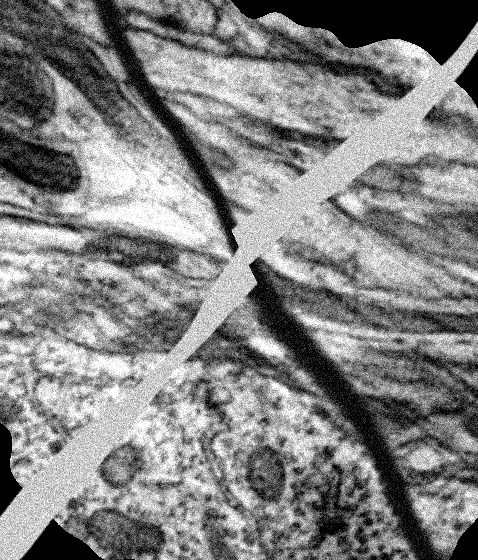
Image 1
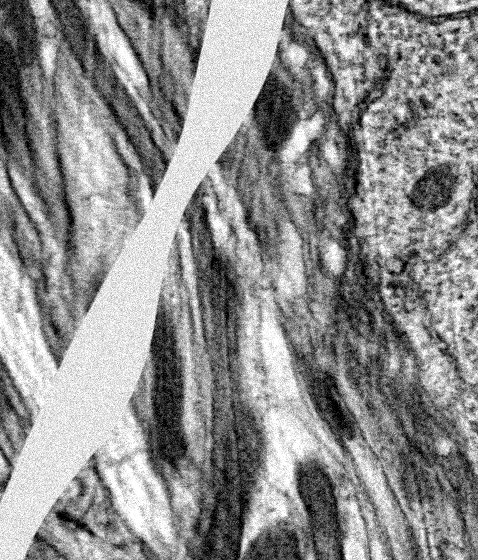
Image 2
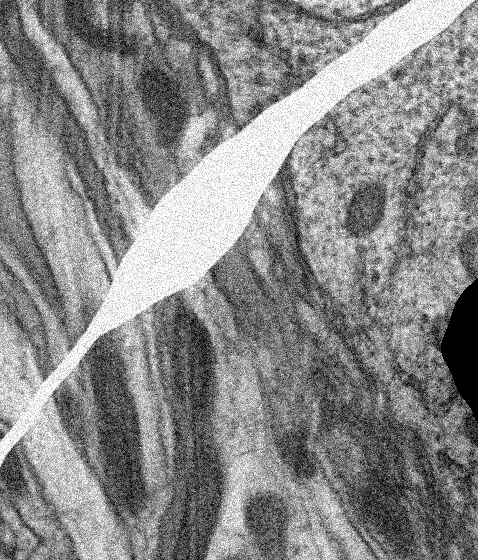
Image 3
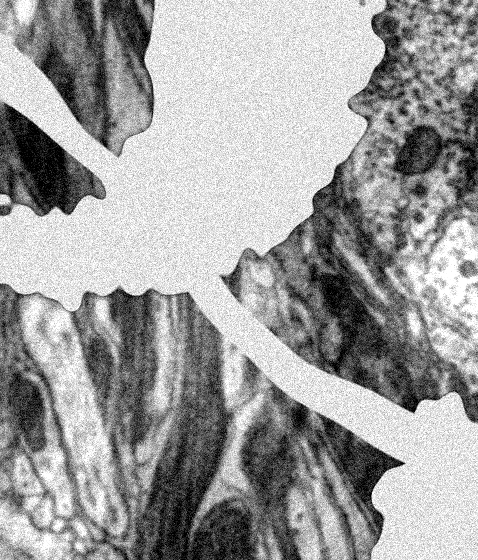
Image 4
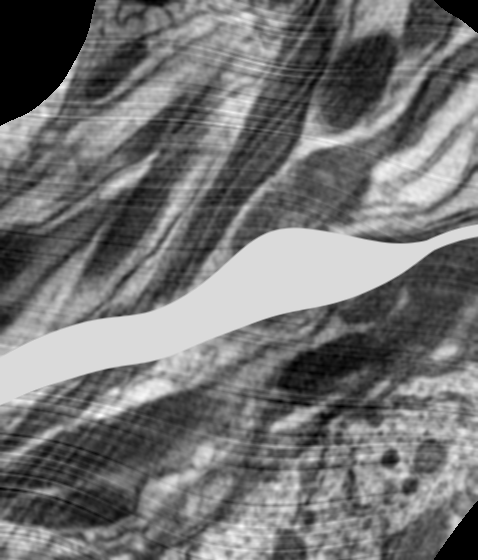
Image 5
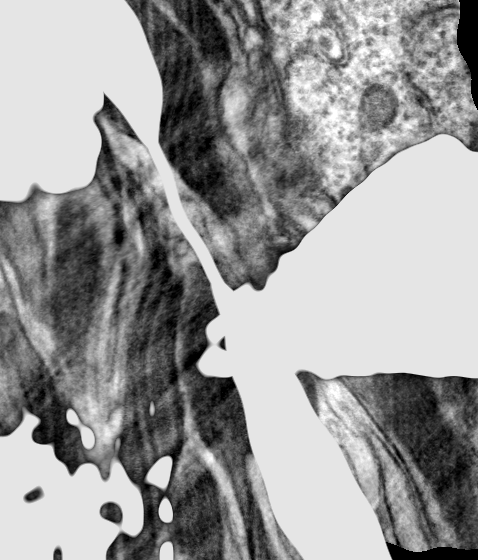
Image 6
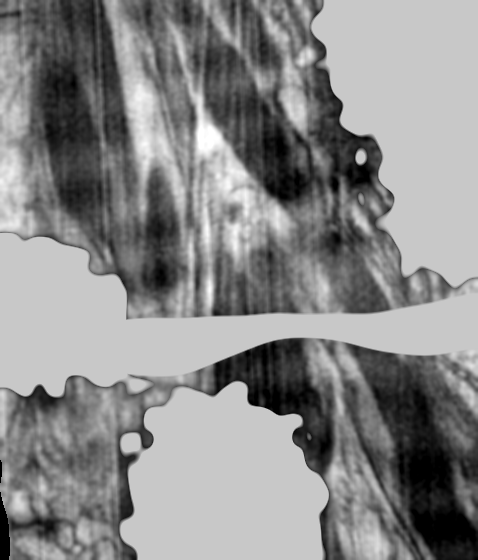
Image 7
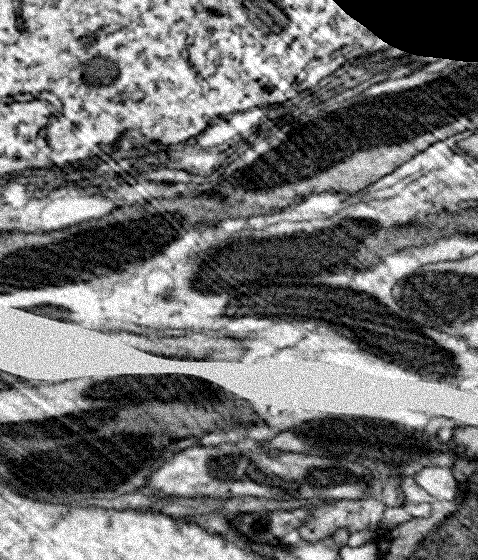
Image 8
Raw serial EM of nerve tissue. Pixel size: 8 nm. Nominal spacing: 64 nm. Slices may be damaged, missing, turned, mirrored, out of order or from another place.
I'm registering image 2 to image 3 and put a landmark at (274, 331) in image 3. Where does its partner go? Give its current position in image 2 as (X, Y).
(297, 265)

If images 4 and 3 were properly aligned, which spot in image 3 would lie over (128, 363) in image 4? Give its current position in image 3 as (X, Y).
(102, 411)

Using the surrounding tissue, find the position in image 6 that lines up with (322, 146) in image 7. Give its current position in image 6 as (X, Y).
(261, 155)

